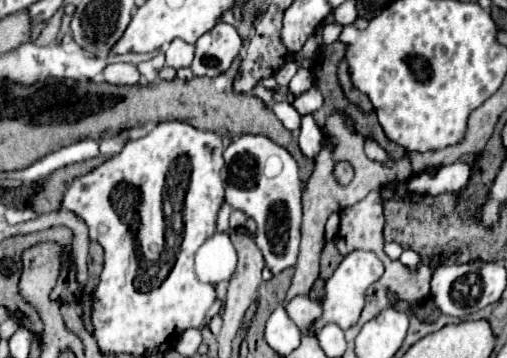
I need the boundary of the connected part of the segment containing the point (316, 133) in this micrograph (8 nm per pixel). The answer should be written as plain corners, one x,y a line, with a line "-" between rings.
303,116
301,118
301,134
299,134
299,146
303,150
303,154
307,158
315,158
317,152
321,150
321,142
323,142
323,132
321,128
315,124
313,116

